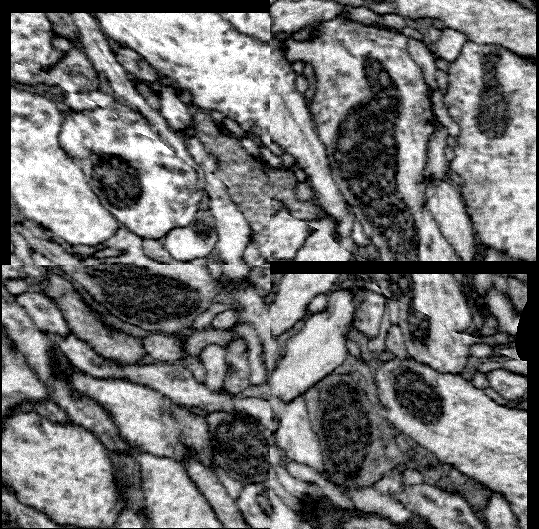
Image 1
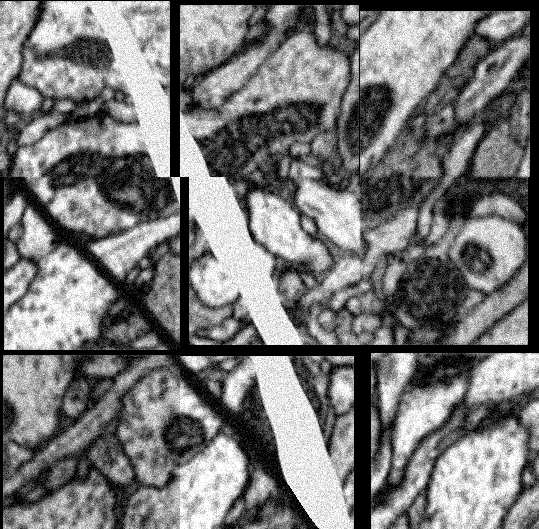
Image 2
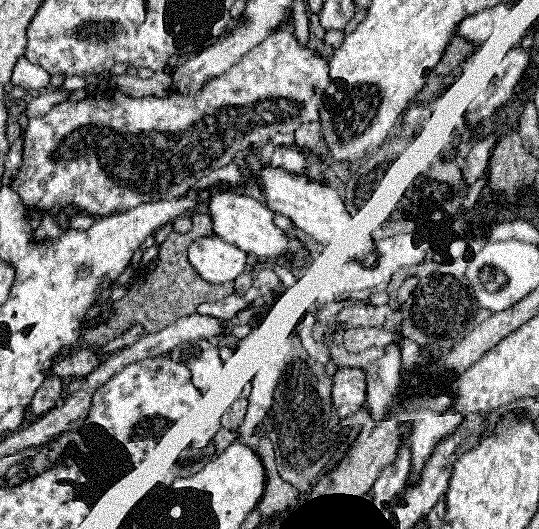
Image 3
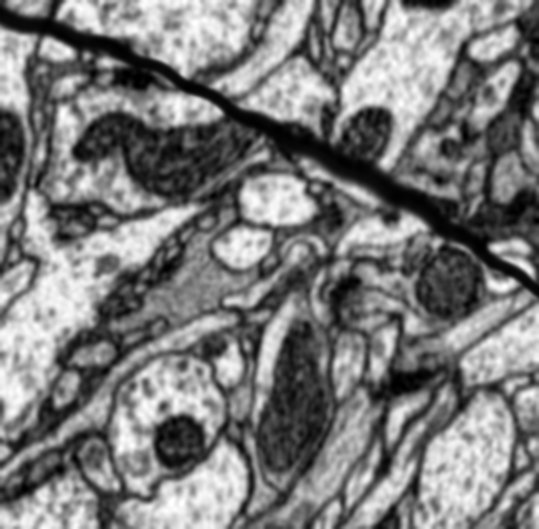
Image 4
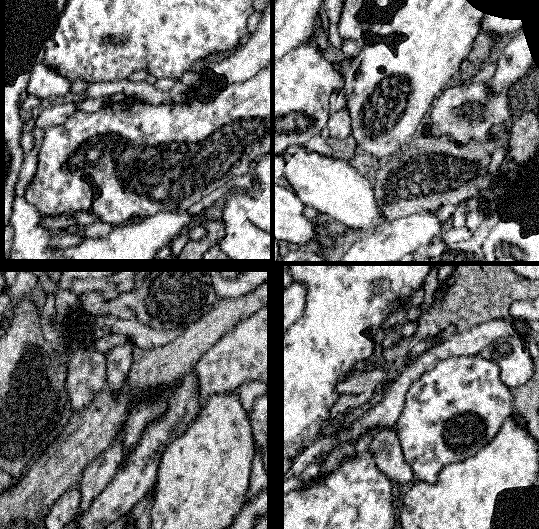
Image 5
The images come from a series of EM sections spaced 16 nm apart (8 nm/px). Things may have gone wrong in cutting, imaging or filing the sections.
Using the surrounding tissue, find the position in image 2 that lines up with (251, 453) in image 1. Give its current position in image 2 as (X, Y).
(433, 282)

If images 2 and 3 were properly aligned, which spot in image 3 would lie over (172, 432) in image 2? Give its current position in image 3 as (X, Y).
(137, 434)

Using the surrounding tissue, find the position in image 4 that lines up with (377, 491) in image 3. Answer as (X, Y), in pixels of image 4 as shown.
(349, 488)

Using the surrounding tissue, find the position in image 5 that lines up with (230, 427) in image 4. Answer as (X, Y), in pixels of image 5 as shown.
(516, 418)

